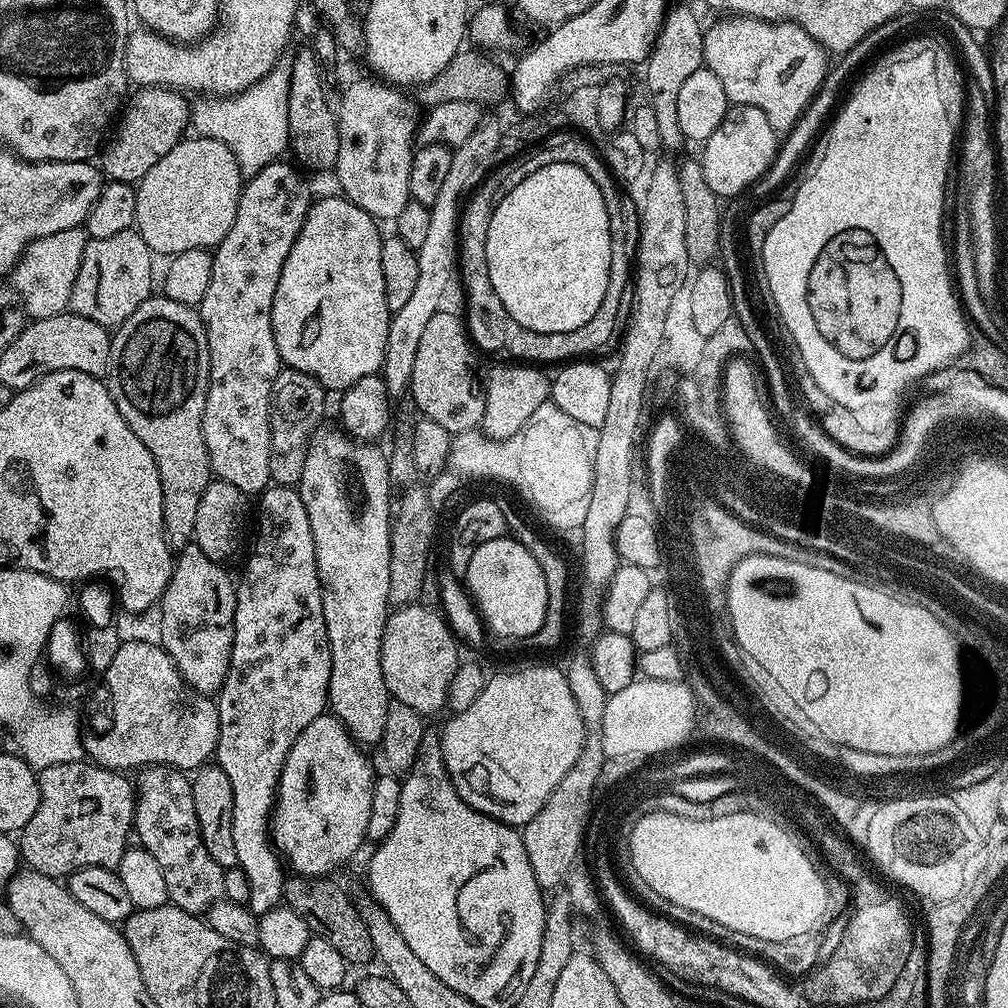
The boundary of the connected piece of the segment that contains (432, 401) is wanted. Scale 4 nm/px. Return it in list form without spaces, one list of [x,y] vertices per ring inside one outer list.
[[[436,312],[434,318],[426,322],[426,330],[422,330],[418,354],[414,357],[410,398],[416,404],[416,412],[453,434],[479,429],[482,422],[484,393],[472,369],[472,352],[474,345],[465,321],[454,314]]]

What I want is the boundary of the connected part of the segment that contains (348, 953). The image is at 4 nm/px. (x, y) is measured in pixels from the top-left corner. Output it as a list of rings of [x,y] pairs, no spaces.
[[[289,875],[284,881],[283,903],[305,920],[314,936],[326,938],[326,942],[330,942],[330,946],[334,946],[349,965],[364,964],[374,956],[370,930],[366,930],[366,922],[362,922],[354,900],[352,904],[351,898],[334,881],[323,876]]]

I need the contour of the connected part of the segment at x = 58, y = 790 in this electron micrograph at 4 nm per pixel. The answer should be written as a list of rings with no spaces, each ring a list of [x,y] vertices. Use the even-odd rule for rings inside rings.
[[[84,758],[39,769],[38,810],[34,810],[34,818],[26,822],[18,836],[21,861],[33,872],[57,878],[67,878],[86,866],[119,869],[120,859],[124,849],[129,847],[130,833],[134,828],[135,789],[133,781],[124,776],[127,775],[123,771],[104,768]]]

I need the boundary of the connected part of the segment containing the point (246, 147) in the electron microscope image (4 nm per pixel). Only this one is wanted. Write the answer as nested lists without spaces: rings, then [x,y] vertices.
[[[287,67],[271,68],[254,86],[233,96],[200,98],[190,108],[190,128],[197,136],[214,138],[234,154],[241,173],[250,177],[262,166],[273,164],[289,151],[287,128],[287,95],[290,91],[290,72]]]

